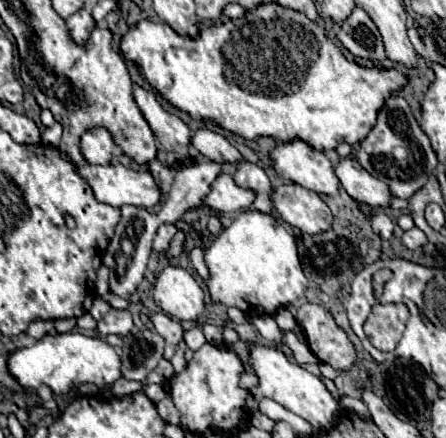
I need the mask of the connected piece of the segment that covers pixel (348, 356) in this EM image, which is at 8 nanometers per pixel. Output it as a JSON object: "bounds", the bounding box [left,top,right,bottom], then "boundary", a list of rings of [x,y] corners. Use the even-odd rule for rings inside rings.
{"bounds":[301,304,357,372],"boundary":[[[303,304],[301,308],[307,308],[307,316],[311,318],[311,324],[307,320],[307,326],[301,326],[305,330],[305,336],[307,336],[307,344],[311,348],[311,352],[325,364],[331,364],[335,370],[339,372],[345,372],[345,370],[351,370],[351,366],[355,364],[357,360],[357,350],[353,346],[353,342],[347,338],[345,330],[341,330],[331,312],[321,306],[321,304]],[[323,318],[323,320],[319,320]],[[313,322],[321,324],[323,326],[313,326]]]}

